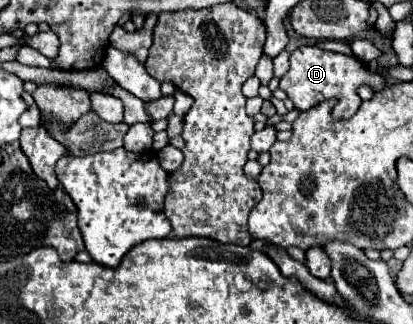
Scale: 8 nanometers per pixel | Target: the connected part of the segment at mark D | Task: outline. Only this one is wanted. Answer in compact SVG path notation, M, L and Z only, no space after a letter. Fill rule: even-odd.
M300 46L298 50L294 50L290 56L290 70L280 78L280 88L288 94L288 98L294 102L298 110L310 110L324 100L336 98L338 102L332 109L334 112L331 112L334 119L348 119L358 111L362 100L357 90L364 84L378 92L386 86L386 78L378 72L370 72L370 68L364 62L350 54L326 52L316 46Z

